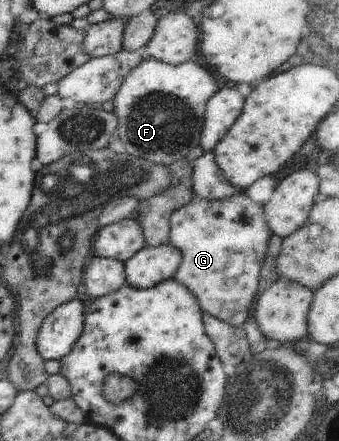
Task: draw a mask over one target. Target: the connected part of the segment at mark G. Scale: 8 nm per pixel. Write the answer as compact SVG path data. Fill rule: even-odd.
M247 192L228 200L209 201L195 196L187 205L174 211L170 219L170 243L182 251L182 260L173 278L197 298L203 312L232 326L243 327L248 321L251 303L255 301L259 271L271 237L273 233L265 221L264 207L253 203Z

